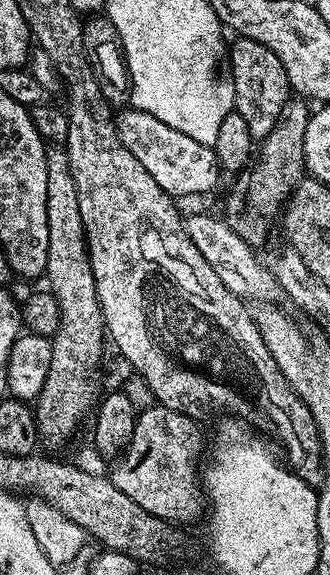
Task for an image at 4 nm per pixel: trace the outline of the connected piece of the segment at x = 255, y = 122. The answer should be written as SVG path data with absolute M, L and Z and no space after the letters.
M235 36L233 40L234 42L231 45L229 42L228 45L228 57L230 53L228 79L234 85L234 107L248 123L248 131L251 132L252 137L264 139L270 134L272 127L276 127L278 116L284 111L287 101L291 100L290 81L286 78L286 72L280 63L280 59L276 59L276 55L272 55L272 51L268 51L268 47L264 47L264 43L256 43L256 39L239 36Z

